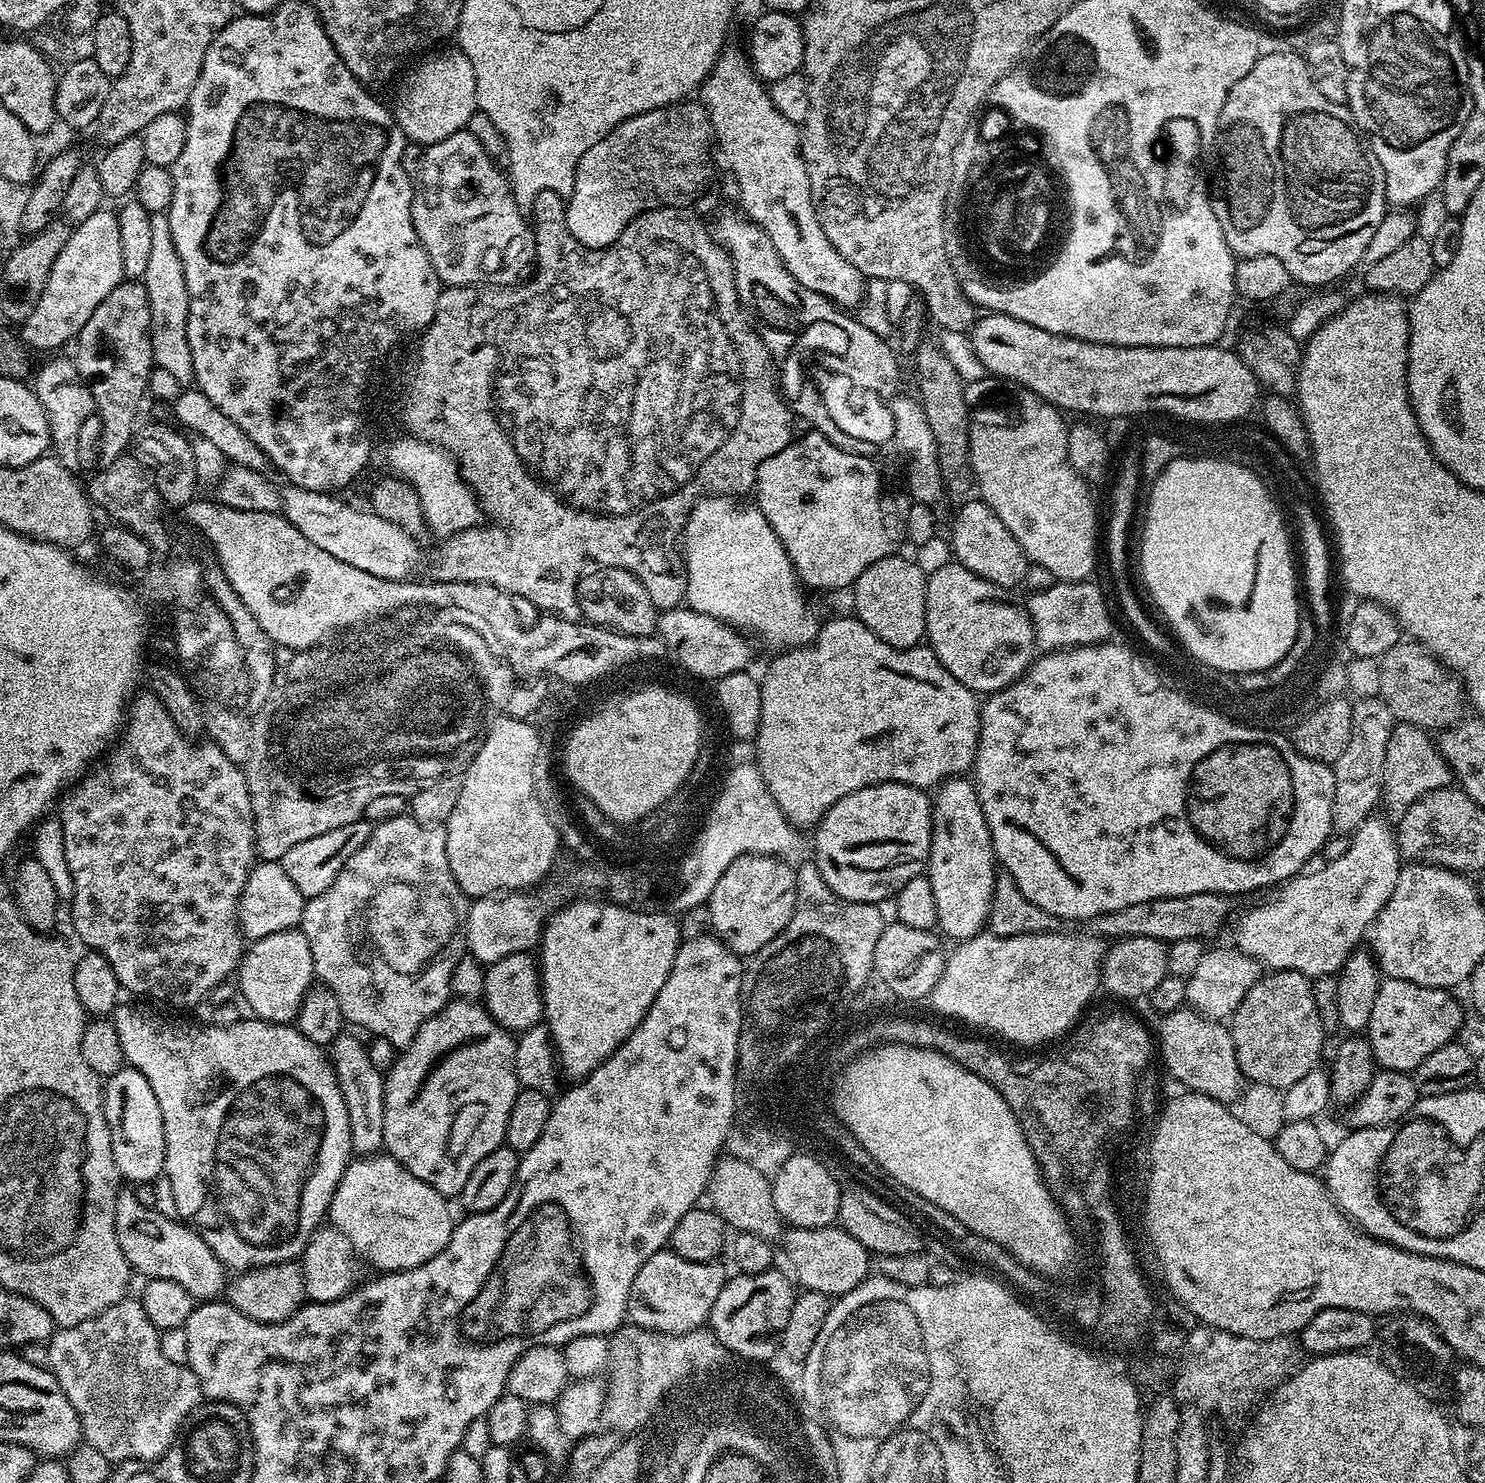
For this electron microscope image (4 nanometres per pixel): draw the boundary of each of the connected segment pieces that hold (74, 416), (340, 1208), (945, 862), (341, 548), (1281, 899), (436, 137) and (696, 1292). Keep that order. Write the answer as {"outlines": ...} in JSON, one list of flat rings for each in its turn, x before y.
{"outlines":[[[54,358,48,361,41,369,37,369,34,376,34,391,36,397,42,402,46,410,48,421,51,424,52,446,57,456,64,465,70,469,77,467,78,431,81,430,86,417,95,413,95,404,91,387,84,381,71,359]],[[373,1154,349,1163,326,1216,331,1227,349,1239,365,1265,373,1264,381,1273,401,1272,430,1262,448,1245,454,1227,448,1204,441,1192,426,1186,422,1178,414,1178,393,1156]],[[968,778,944,781,935,789,932,800,932,841,926,875,934,890,934,906,938,906,939,931,952,942,972,939,985,931,997,871,998,861,975,783]],[[288,484,281,489,281,511,308,540,337,560,382,579,406,580,420,558,415,539,371,509,360,510,340,498,336,494]],[[1373,814,1363,820,1356,831,1351,833,1349,840,1352,841,1349,842,1348,849,1346,844,1335,859,1322,866,1325,868,1293,876,1291,880,1281,883,1271,893,1273,896,1269,900,1254,905,1236,924,1235,947,1255,958,1268,970,1300,972,1309,978,1339,973,1348,955,1357,951,1359,944,1356,943,1363,936,1365,939,1366,933,1376,923,1376,918,1386,906,1390,894,1394,894,1394,886,1398,883,1398,874,1402,867,1393,825,1379,820,1378,816]],[[458,48,434,55,432,58,414,67,400,82,394,96,392,113,405,137,413,144,427,146,450,138,450,134,465,131,471,116,478,110,476,103,477,84,474,68,464,52]],[[671,1250,650,1254,638,1270,638,1278,634,1278,627,1319,638,1327,670,1335,682,1335,705,1327,725,1279,726,1273,720,1262,690,1262]]]}

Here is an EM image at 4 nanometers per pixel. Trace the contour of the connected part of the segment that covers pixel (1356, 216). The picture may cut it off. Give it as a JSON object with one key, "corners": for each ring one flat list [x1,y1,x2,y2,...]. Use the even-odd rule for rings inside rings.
{"corners":[[1265,51,1254,62,1254,66,1250,66,1249,72,1234,85,1234,90,1230,90,1230,94,1226,94,1226,102,1222,102,1222,114,1218,118,1218,126,1216,127,1216,138,1211,141,1210,152,1212,148,1212,176,1210,172,1210,192,1214,197,1212,209,1218,218,1218,226,1222,226,1222,234,1226,238,1226,242,1230,246,1233,256,1243,258,1246,256,1269,256,1270,258,1278,258,1278,262,1282,262,1282,266,1286,266,1286,270,1292,276,1293,281,1300,284,1324,284,1320,286,1332,286,1335,280,1340,280,1352,267,1363,261,1366,254,1366,246,1370,246,1370,238,1374,238,1374,230,1378,230,1378,225,1384,221,1386,215,1386,201,1384,198,1384,175,1380,169,1380,163,1375,154,1372,153,1371,147,1366,143,1365,137,1359,128,1356,127,1356,119,1352,117,1352,112,1344,104,1338,102,1330,102,1330,98,1322,95,1322,90,1318,90,1316,79,1312,77,1312,71,1308,68,1308,63,1304,61,1303,55,1297,52,1268,52]]}

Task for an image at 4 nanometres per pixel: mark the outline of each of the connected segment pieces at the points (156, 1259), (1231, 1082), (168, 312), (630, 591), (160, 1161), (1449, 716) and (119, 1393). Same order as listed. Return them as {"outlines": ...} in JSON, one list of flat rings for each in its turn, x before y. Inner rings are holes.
{"outlines":[[[121,1190,118,1194,114,1206,114,1228,129,1269,136,1271,137,1268,148,1280,166,1278,166,1282,178,1282,196,1302,212,1302,225,1295,224,1264,214,1250,206,1246,195,1228,183,1222,177,1223,173,1217,163,1216,155,1208,142,1206,132,1190]],[[1188,1006,1177,1007,1160,1021,1158,1056,1164,1059,1169,1074,1178,1083,1184,1084,1180,1086,1221,1102,1241,1099,1242,1077,1234,1050,1234,1038,1223,1023,1209,1020]],[[153,215,150,222,151,249,146,265,146,274,142,283,150,298,150,320,152,322,152,359,155,367,160,368,180,386,188,386,196,379,194,358,190,358,190,342,186,338,186,324,190,310,190,298,186,290,186,274,182,272,182,258,174,246,170,234,170,222,167,215]],[[621,568,591,569,592,580,588,574,581,575,576,584,576,601,580,607,580,616,590,617,591,623,600,625,601,628,611,628,613,632,625,632,628,636,651,637,658,628,658,609,646,594,646,586,634,574]],[[131,1066,118,1069,113,1076,103,1081,104,1086,104,1113,106,1122,110,1126,110,1138,114,1150,114,1162,118,1166,121,1177,125,1181,132,1180,133,1185,155,1181,164,1171,164,1151,166,1138,162,1126,162,1110,158,1107,158,1098,154,1098,154,1090,150,1082,146,1082,144,1075]],[[1400,640,1379,659,1379,699,1390,710,1397,723,1416,725,1425,730,1443,730,1457,723,1466,708,1464,687,1423,645,1413,640]],[[125,1298,110,1306,102,1314,86,1322,78,1322,73,1328,57,1327,51,1340,47,1341,47,1367,52,1376,62,1386,62,1394,70,1398,70,1406,80,1419,83,1439,94,1450,99,1450,110,1462,142,1460,151,1462,160,1459,173,1447,176,1435,184,1424,184,1419,202,1400,200,1383,187,1363,171,1360,164,1353,160,1341,161,1329,146,1318,146,1310,139,1299]]]}

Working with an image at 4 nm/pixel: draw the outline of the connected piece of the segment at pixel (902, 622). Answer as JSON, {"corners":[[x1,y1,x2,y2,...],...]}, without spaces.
{"corners":[[893,554,874,562,850,589,856,619,882,642,895,648,914,648,925,639,928,577,912,560]]}

